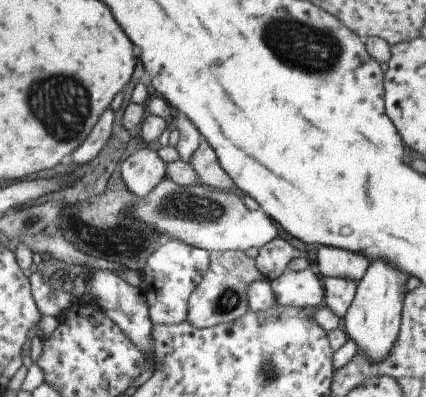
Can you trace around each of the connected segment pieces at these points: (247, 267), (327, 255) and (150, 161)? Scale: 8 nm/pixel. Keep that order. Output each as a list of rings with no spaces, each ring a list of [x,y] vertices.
[[[218,251],[211,254],[212,268],[190,298],[190,312],[185,319],[196,328],[212,328],[244,318],[251,310],[248,294],[252,284],[266,279],[262,270],[256,266],[256,259],[250,258],[246,251]]]
[[[318,246],[317,265],[322,277],[336,276],[358,283],[367,274],[370,260],[356,252],[348,252],[346,248]]]
[[[147,148],[137,150],[123,159],[123,175],[128,188],[139,198],[148,198],[152,190],[167,176],[168,163],[156,150]]]

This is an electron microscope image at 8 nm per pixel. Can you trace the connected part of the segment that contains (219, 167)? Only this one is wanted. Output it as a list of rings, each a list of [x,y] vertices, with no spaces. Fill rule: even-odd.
[[[208,140],[203,141],[191,164],[198,171],[201,182],[204,184],[223,191],[232,191],[237,188],[234,178],[220,162],[219,153],[214,150],[214,146]]]

